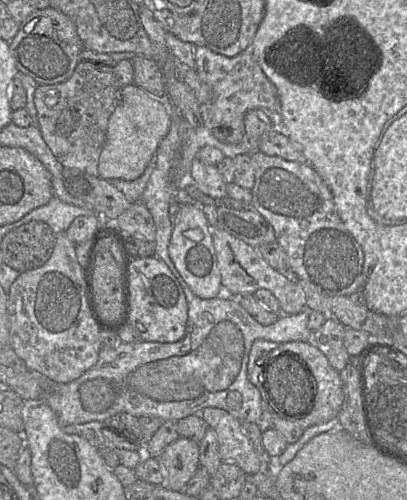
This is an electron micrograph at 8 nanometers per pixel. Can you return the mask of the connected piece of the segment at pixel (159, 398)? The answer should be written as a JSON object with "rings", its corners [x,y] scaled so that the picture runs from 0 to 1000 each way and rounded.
{"rings":[[[450,558],[437,562],[462,612],[450,674],[423,686],[292,684],[283,694],[248,694],[229,734],[170,766],[135,768],[133,780],[103,790],[103,800],[133,822],[152,850],[253,844],[290,826],[317,826],[334,834],[381,832],[398,842],[437,842],[472,828],[491,828],[506,814],[543,816],[590,844],[631,846],[644,828],[644,794],[607,756],[607,726],[619,686],[631,678],[681,686],[764,684],[769,664],[754,654],[759,620],[732,628],[686,628],[676,646],[651,652],[631,644],[587,608],[582,594],[550,582],[531,596],[496,598],[469,582]]]}

